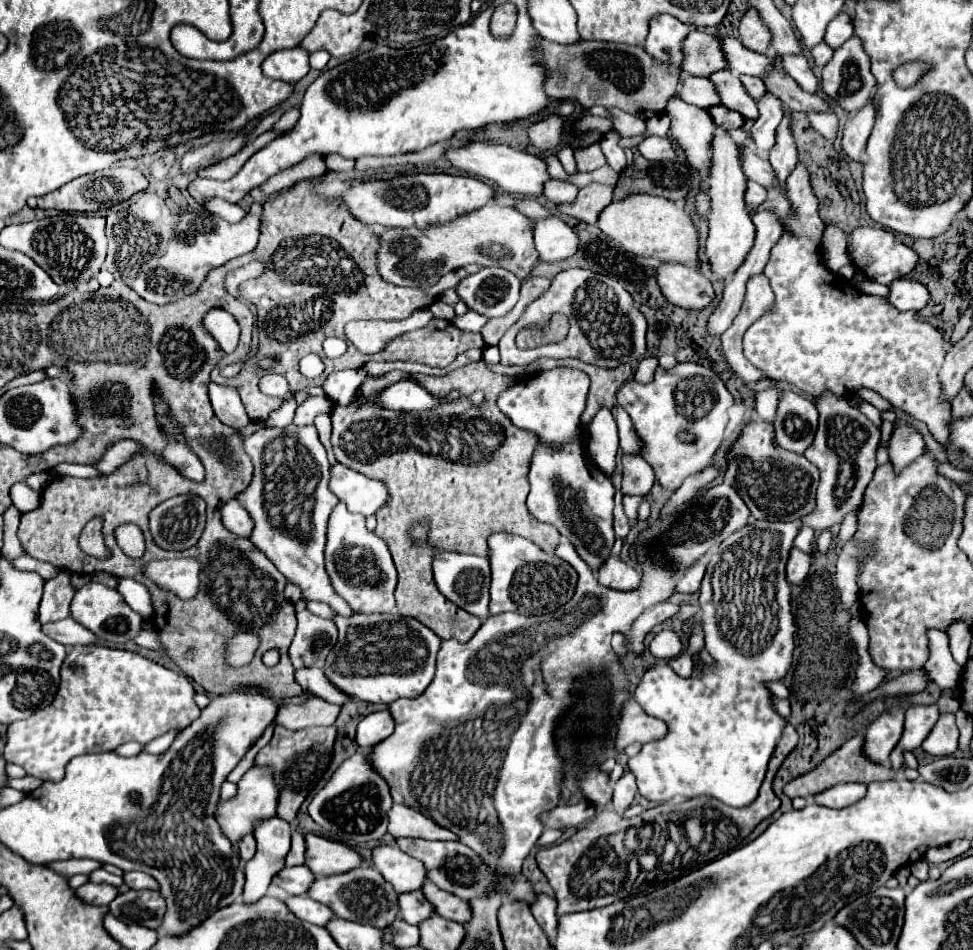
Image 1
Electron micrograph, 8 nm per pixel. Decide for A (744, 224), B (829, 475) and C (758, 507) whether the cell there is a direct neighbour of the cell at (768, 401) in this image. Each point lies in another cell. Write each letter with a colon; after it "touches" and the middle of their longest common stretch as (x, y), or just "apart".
A: apart
B: apart
C: touches (763, 419)

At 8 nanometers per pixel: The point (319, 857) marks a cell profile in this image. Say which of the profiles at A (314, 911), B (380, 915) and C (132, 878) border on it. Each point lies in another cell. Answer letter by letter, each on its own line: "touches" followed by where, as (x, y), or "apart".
A: apart
B: touches (338, 873)
C: apart

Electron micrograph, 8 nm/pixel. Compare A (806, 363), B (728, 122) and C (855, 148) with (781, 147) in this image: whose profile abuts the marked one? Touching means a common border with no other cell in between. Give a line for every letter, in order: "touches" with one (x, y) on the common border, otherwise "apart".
A: touches (789, 175)
B: apart
C: apart

